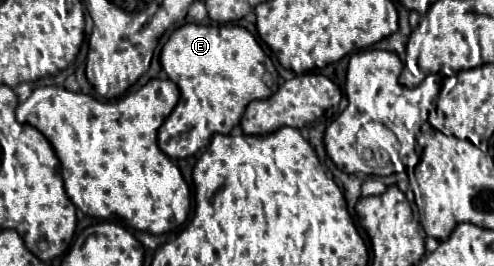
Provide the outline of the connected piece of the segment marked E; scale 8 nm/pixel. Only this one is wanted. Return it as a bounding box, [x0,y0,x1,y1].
[158,25,278,159]

